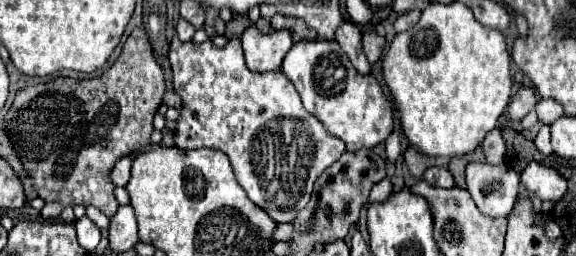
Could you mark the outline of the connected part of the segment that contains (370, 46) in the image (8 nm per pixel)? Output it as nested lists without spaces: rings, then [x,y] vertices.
[[[368,32],[362,36],[362,50],[370,64],[374,64],[382,56],[384,46],[386,46],[386,40],[382,36],[378,36],[376,32]]]

